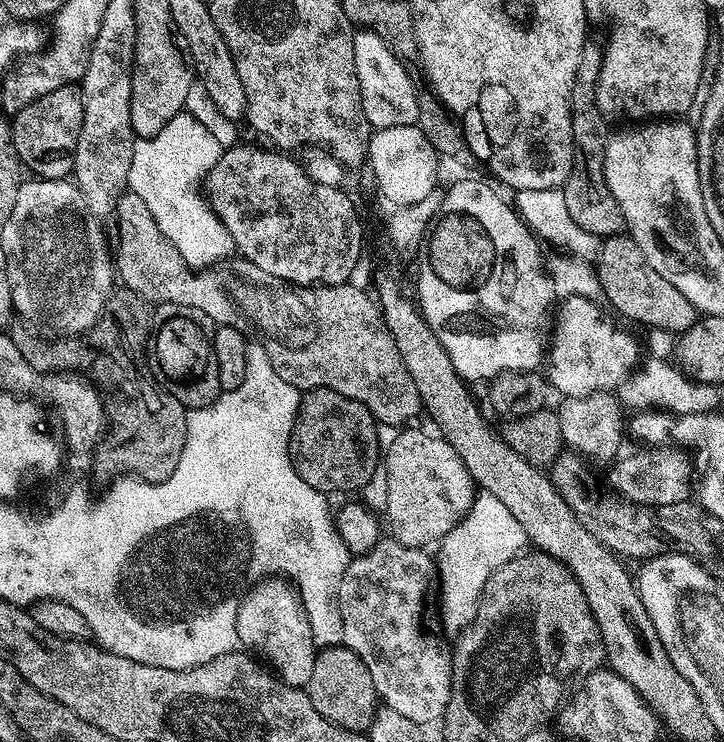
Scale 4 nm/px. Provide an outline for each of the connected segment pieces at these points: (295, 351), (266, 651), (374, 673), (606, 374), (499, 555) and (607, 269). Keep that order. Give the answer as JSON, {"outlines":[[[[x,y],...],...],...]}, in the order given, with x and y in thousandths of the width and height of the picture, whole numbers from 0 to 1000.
{"outlines":[[[[173,256],[163,267],[157,295],[157,367],[170,387],[217,411],[268,412],[268,418],[279,418],[279,423],[289,426],[300,439],[311,437],[334,449],[348,446],[354,451],[349,454],[367,472],[373,488],[381,492],[384,509],[390,509],[390,515],[401,515],[401,520],[416,526],[467,526],[467,531],[478,531],[478,536],[500,542],[514,562],[530,574],[564,574],[573,567],[569,565],[575,559],[581,559],[576,522],[557,492],[521,406],[512,398],[508,400],[500,389],[490,388],[490,381],[463,383],[459,388],[416,388],[412,383],[396,383],[394,377],[367,369],[367,364],[356,364],[356,358],[336,348],[327,349],[320,363],[298,358],[291,364],[267,365],[244,342],[243,333],[224,315],[224,310],[218,310],[218,299],[213,299],[213,288],[207,288],[202,272],[196,272],[196,267],[181,256]]],[[[376,779],[360,786],[365,788],[355,798],[354,794],[344,796],[343,802],[337,805],[337,810],[331,813],[326,848],[333,869],[344,880],[352,881],[372,902],[378,903],[380,910],[391,920],[398,922],[402,927],[420,930],[424,929],[428,919],[428,908],[434,903],[439,873],[431,867],[431,846],[425,842],[425,830],[420,825],[420,815],[416,814],[413,802],[402,791],[398,794],[391,786],[396,787],[391,780]]],[[[530,722],[510,743],[482,756],[472,784],[468,786],[465,803],[470,826],[472,833],[481,833],[481,841],[486,833],[496,830],[486,825],[486,819],[492,817],[492,809],[494,811],[503,811],[503,806],[508,809],[511,822],[506,822],[500,829],[506,838],[506,854],[500,857],[503,863],[492,865],[493,881],[511,906],[511,914],[517,918],[519,935],[526,947],[535,956],[554,962],[579,978],[609,972],[624,934],[623,883],[612,872],[602,879],[588,879],[588,868],[580,863],[580,854],[577,854],[577,842],[586,830],[583,827],[584,809],[595,782],[597,786],[599,782],[599,755],[598,751],[595,755],[591,747],[587,740],[561,744],[558,739],[547,736],[547,728],[540,722]]],[[[783,399],[778,406],[782,418],[773,431],[773,442],[762,442],[757,480],[764,485],[785,485],[782,480],[793,477],[793,493],[779,488],[756,492],[754,509],[758,519],[783,538],[814,536],[820,531],[852,527],[883,492],[884,469],[880,458],[837,426],[816,400]]],[[[666,660],[660,679],[649,698],[626,717],[613,722],[606,732],[605,787],[608,782],[608,825],[615,858],[622,863],[634,861],[649,838],[659,830],[663,803],[677,774],[691,767],[699,757],[711,755],[728,740],[729,726],[714,699],[703,689],[693,685],[692,677]]],[[[870,317],[841,319],[834,345],[829,345],[820,363],[833,402],[840,403],[865,430],[895,437],[896,443],[912,443],[930,450],[946,447],[953,438],[961,435],[961,415],[936,394],[930,381],[920,380],[903,360],[894,356],[887,337]]]]}

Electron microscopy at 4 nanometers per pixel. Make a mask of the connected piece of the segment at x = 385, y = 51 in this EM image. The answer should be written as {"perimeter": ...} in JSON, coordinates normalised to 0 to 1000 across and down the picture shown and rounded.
{"perimeter":[[[501,39],[488,54],[489,89],[499,121],[499,137],[515,174],[573,168],[579,163],[580,144],[576,117],[572,116],[559,85],[551,81],[540,65],[521,44]]]}

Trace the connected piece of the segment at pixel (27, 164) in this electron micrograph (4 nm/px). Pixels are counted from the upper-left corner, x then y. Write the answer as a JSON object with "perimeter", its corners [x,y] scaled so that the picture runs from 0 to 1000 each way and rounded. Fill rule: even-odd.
{"perimeter":[[[104,117],[81,119],[40,140],[36,148],[15,158],[17,202],[22,214],[46,239],[86,243],[101,236],[105,224],[108,168],[116,158],[116,132]]]}

